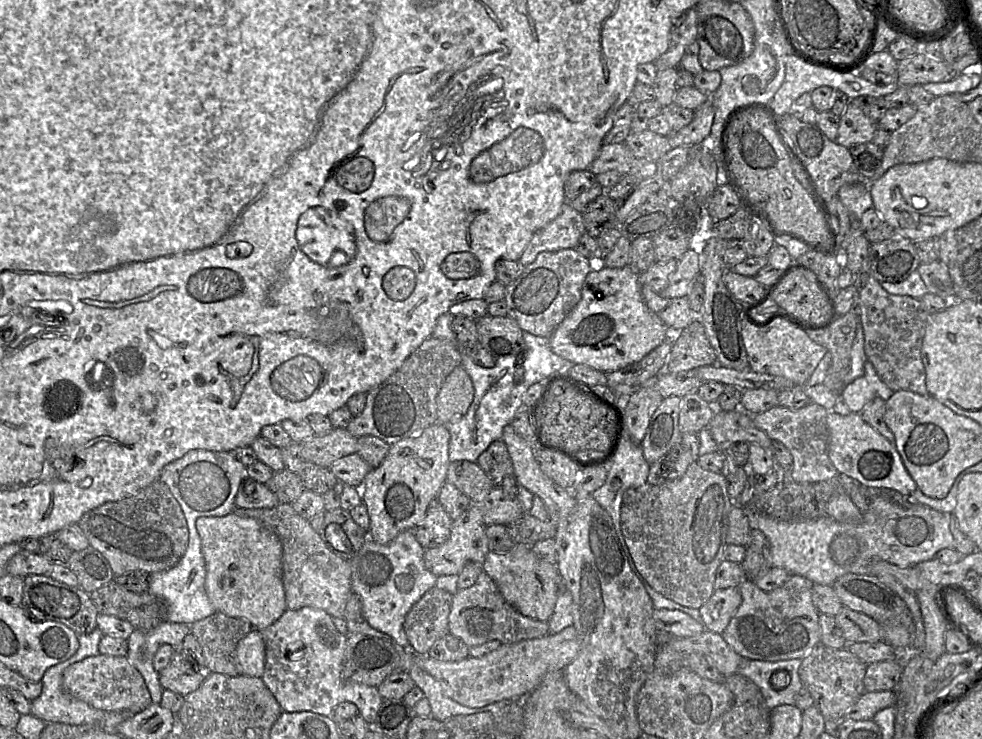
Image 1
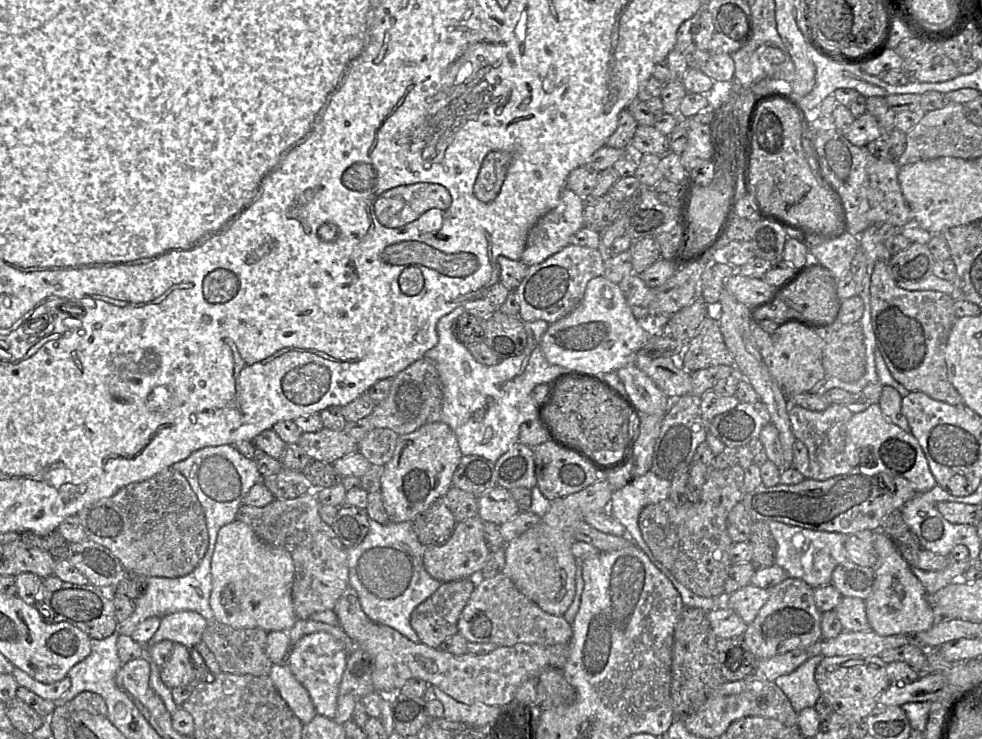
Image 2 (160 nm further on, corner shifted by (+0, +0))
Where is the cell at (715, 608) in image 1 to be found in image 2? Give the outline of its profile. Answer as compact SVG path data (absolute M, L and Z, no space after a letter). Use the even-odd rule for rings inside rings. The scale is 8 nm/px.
M748 584L724 597L721 603L736 612L742 620L751 623L770 596L770 588L760 588Z

